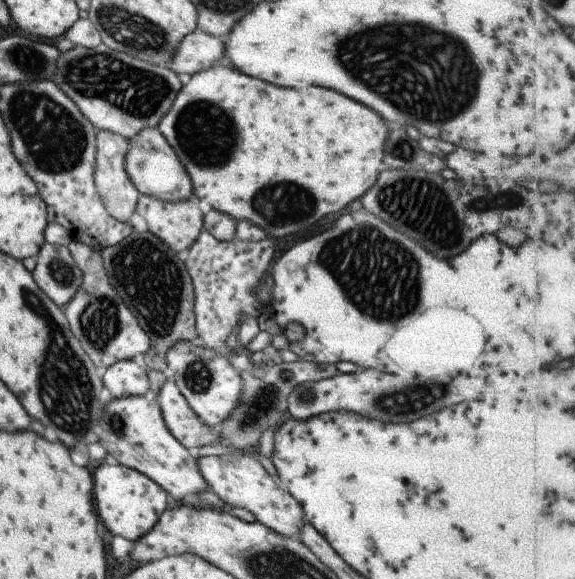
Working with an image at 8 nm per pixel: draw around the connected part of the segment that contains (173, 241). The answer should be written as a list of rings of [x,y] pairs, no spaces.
[[[138,193],[134,206],[135,214],[139,214],[147,226],[147,230],[164,242],[173,252],[185,250],[199,236],[203,226],[203,215],[191,201],[167,202]]]

